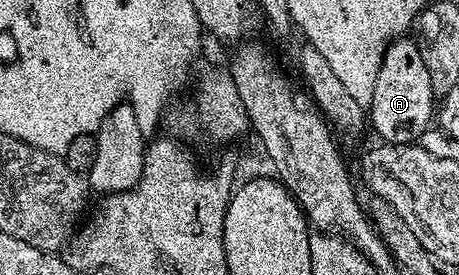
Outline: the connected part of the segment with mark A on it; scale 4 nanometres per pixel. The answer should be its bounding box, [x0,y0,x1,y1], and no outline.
[370,37,434,144]

